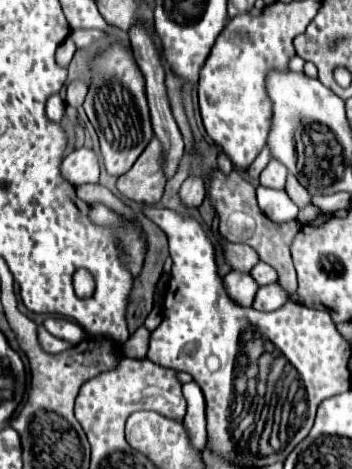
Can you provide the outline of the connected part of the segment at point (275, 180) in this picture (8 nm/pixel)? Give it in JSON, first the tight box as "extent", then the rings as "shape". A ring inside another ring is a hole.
{"extent":[260,158,288,190],"shape":[[[272,158],[270,164],[260,174],[260,184],[266,188],[284,190],[286,188],[286,176],[288,176],[288,170],[278,160]]]}

